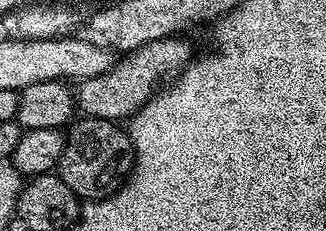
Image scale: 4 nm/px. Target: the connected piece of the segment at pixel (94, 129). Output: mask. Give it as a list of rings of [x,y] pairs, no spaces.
[[[82,117],[69,128],[66,135],[66,148],[58,162],[56,173],[64,181],[64,185],[68,185],[68,189],[72,189],[72,193],[78,195],[79,200],[109,199],[118,190],[123,180],[129,176],[130,170],[134,168],[134,146],[129,134],[118,127],[121,126],[117,122],[108,119]]]

